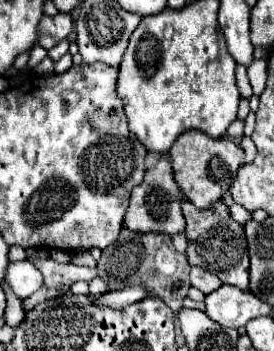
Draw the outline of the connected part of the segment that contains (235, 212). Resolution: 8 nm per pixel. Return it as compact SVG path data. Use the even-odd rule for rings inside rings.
M236 203L230 207L230 215L232 215L232 217L234 217L234 221L238 221L240 225L244 225L246 221L250 221L250 219L252 219L252 213L250 213L250 211L246 211L242 205L236 205Z

